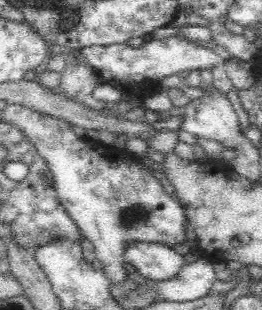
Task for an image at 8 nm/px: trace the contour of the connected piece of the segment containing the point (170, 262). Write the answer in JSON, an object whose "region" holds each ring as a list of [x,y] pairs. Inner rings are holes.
{"region":[[[137,244],[126,252],[126,259],[154,284],[173,281],[187,263],[180,251],[163,245]]]}

